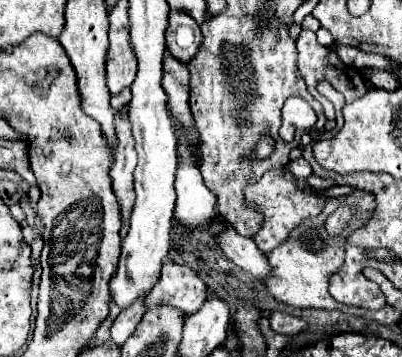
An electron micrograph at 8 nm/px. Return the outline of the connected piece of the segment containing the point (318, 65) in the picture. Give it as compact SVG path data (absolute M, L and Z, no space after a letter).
M301 30L299 38L297 38L297 50L299 50L299 60L297 60L297 64L299 64L299 72L301 72L301 76L303 76L305 84L307 84L307 92L309 92L315 100L319 100L319 102L323 104L325 116L327 116L329 120L335 118L333 104L331 104L325 96L321 96L319 92L315 92L315 86L317 86L317 82L319 82L321 78L329 80L329 82L333 84L333 88L339 90L339 92L345 96L347 102L353 102L353 100L361 98L361 96L367 92L367 82L363 80L363 76L361 76L355 68L345 66L345 64L339 60L339 56L337 56L337 52L335 52L333 48L321 46L321 44L317 42L317 38L315 38L315 32L311 32L311 30Z

